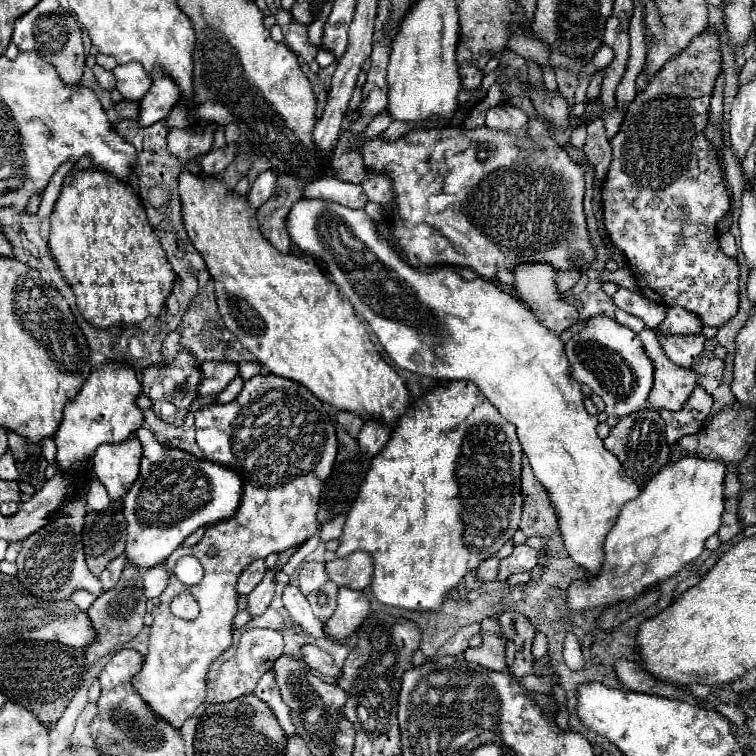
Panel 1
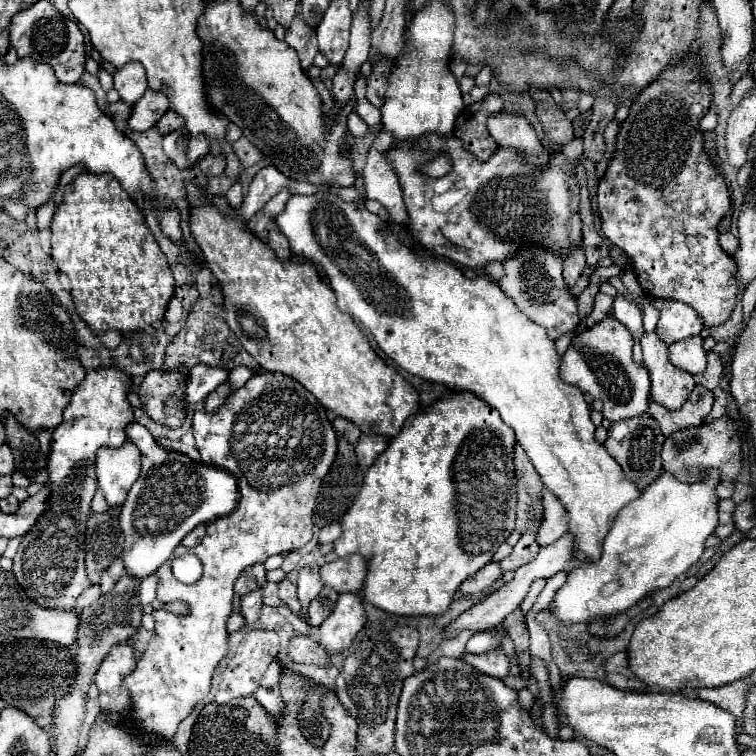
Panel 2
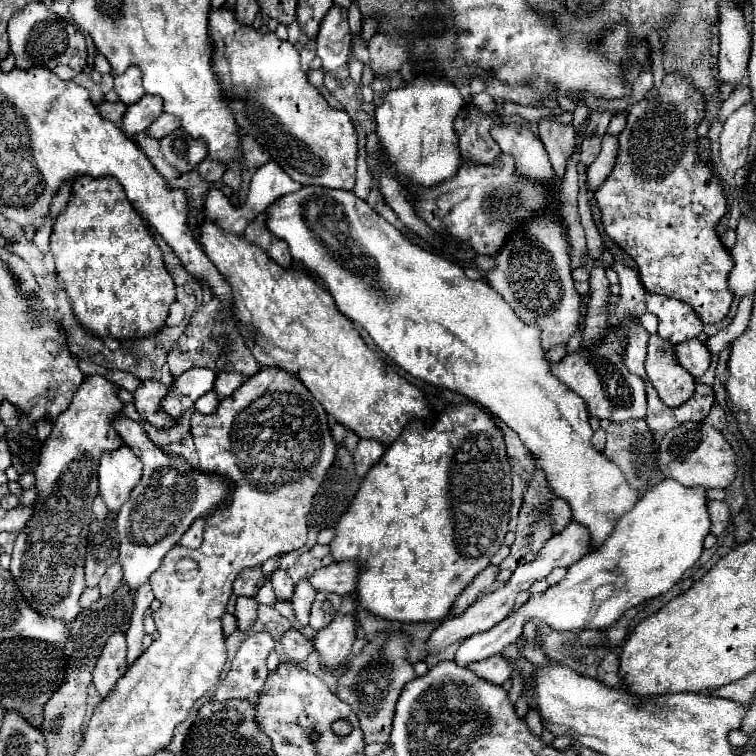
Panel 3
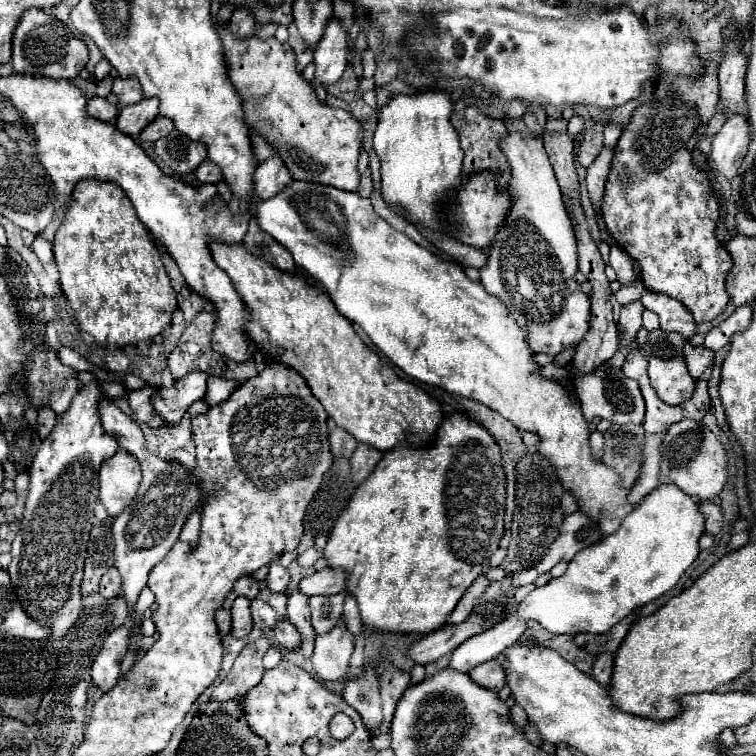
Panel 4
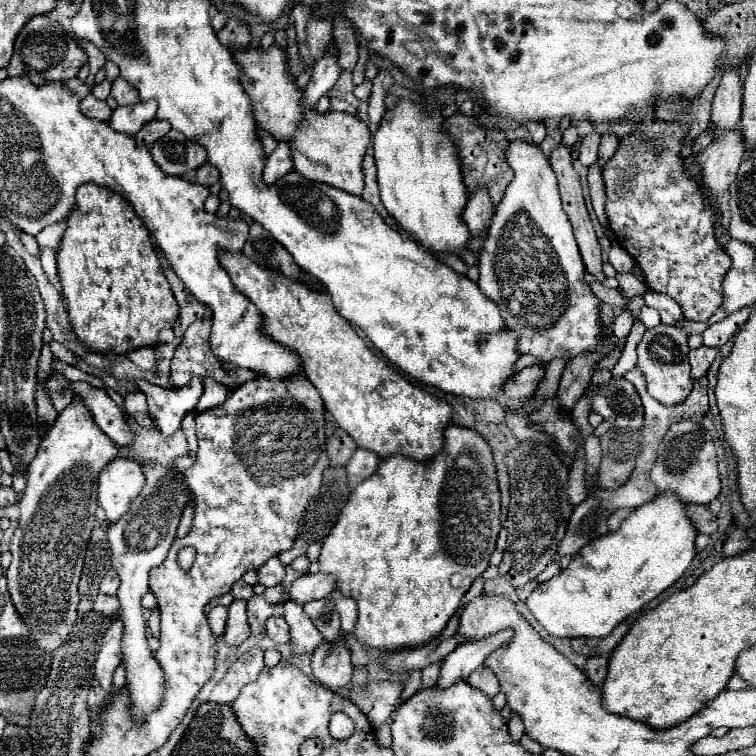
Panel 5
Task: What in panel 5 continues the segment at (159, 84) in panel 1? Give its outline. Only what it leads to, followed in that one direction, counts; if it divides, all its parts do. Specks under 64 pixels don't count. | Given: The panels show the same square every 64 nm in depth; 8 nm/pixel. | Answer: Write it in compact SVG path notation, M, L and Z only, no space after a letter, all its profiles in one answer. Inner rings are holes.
M154 100L150 102L138 102L134 106L118 106L110 118L110 126L116 132L124 132L134 136L146 122L152 122L156 118L158 104Z

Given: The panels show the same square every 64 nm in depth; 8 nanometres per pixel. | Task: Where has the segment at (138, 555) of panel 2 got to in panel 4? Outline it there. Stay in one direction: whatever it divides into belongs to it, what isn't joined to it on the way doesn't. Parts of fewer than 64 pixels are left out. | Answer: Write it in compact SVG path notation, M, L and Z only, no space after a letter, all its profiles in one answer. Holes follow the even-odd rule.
M108 398L100 404L100 418L102 418L106 432L110 436L114 436L124 450L128 450L130 454L134 454L138 458L138 462L142 466L142 474L144 474L134 500L122 510L122 514L112 524L112 534L114 534L114 544L116 544L116 548L114 548L116 568L120 570L120 576L122 576L122 596L128 602L130 618L132 618L136 598L142 592L142 588L146 586L150 570L174 546L188 516L192 512L200 510L200 506L204 502L204 494L190 470L186 470L178 462L168 462L168 460L162 460L160 456L152 454L146 448L144 434L142 434L138 422L128 418Z

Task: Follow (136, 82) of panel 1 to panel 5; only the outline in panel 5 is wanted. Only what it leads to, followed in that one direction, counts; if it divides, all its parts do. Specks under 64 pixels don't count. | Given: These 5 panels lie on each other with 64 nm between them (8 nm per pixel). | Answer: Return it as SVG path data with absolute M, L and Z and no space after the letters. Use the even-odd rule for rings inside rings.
M116 78L112 82L112 96L116 98L118 106L128 106L128 104L138 104L140 102L138 90L130 82L126 82L124 78Z

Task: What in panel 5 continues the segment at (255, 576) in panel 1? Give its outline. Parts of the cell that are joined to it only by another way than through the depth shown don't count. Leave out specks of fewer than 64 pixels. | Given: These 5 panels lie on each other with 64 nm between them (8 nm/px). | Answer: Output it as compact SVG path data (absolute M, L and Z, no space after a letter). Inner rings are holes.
M238 580L234 586L232 586L232 596L234 598L244 598L244 600L250 600L254 596L254 588L248 586L244 580Z

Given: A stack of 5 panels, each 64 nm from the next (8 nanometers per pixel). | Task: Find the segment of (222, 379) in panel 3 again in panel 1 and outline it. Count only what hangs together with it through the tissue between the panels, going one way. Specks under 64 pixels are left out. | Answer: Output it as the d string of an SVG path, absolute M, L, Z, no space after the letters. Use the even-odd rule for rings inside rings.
M240 362L240 376L244 380L250 380L252 376L256 376L260 372L262 372L262 366L258 362Z

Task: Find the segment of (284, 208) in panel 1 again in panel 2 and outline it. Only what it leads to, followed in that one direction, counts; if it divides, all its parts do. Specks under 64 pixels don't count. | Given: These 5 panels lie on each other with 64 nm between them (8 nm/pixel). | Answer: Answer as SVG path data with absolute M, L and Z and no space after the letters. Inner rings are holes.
M284 188L274 198L270 198L270 202L266 202L266 206L260 212L256 212L248 222L250 230L264 244L268 244L276 252L276 256L280 260L288 260L290 258L290 246L288 246L286 236L276 226L276 216L282 214L282 210L284 210L284 206L286 206L290 196L292 196L292 192L288 188Z

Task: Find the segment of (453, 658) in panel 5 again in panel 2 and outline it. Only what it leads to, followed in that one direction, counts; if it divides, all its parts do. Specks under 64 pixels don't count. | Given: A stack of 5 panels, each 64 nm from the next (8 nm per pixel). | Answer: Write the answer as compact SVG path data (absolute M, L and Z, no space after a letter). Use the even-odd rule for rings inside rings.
M710 470L700 482L682 482L676 476L664 472L660 474L634 502L624 506L614 520L608 536L604 538L604 552L598 562L582 562L580 568L568 574L566 584L558 590L554 602L548 606L558 620L564 624L584 622L592 618L606 618L618 612L628 610L638 600L648 594L670 586L682 572L686 572L704 552L704 542L718 524L718 496L716 486L720 484L720 476ZM476 632L468 640L468 644L466 644L466 652L470 652L470 654L482 654L482 652L498 646L500 640L502 638L500 638L498 632Z

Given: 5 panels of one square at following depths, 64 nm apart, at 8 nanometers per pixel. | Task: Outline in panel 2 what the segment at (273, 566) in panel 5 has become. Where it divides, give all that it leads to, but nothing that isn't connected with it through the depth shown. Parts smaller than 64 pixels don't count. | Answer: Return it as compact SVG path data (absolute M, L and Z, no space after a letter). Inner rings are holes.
M286 578L284 582L280 582L280 590L278 590L278 594L280 594L280 600L296 614L296 616L300 616L302 618L302 606L300 606L300 602L298 602L298 594L296 594L296 586Z

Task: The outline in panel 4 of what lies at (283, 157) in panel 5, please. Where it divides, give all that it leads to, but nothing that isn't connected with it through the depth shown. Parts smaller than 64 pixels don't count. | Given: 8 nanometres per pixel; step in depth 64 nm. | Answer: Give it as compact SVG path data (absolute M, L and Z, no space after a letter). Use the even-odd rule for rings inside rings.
M272 156L270 160L262 162L254 172L254 198L266 200L274 194L278 194L282 188L286 188L292 182L284 162L278 156Z

